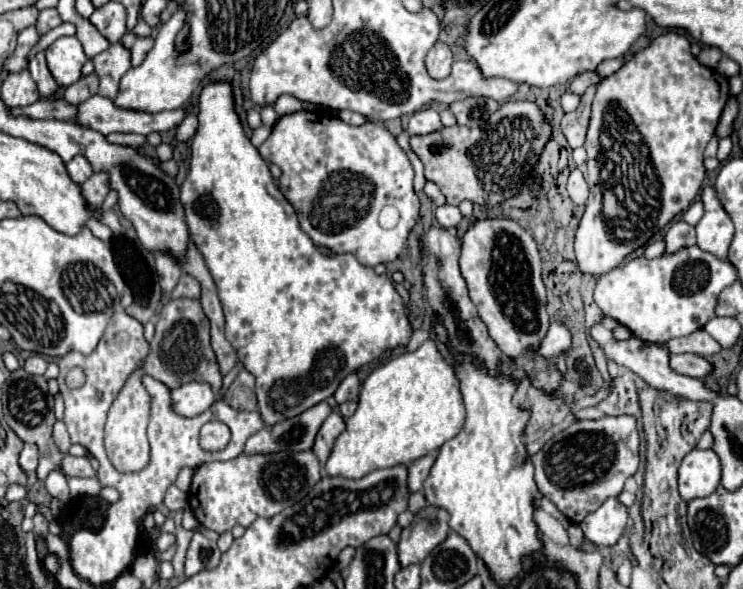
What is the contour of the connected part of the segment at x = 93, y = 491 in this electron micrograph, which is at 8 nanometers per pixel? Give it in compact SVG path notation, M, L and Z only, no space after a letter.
M68 477L70 495L72 497L84 497L84 495L98 495L102 485L96 477L92 479L80 479L80 477Z

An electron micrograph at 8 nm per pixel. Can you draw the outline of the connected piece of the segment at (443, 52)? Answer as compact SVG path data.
M438 41L426 55L426 69L430 73L430 77L434 79L444 79L450 75L450 67L452 67L452 51L446 43Z

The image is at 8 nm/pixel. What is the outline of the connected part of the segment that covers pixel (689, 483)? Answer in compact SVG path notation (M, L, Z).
M692 449L680 469L678 469L678 485L684 501L694 497L708 497L716 491L720 483L720 459L712 449Z

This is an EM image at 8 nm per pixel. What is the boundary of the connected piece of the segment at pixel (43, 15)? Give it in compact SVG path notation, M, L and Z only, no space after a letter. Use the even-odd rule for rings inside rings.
M42 9L40 11L40 17L36 21L36 29L38 29L40 35L44 35L46 31L58 27L60 23L62 23L62 19L60 19L60 15L58 15L56 9Z

